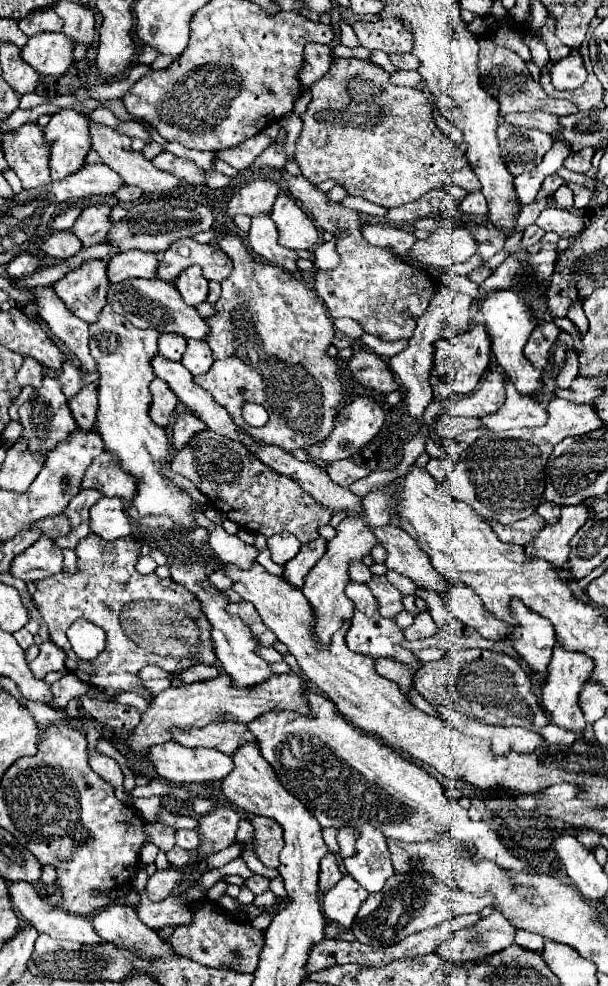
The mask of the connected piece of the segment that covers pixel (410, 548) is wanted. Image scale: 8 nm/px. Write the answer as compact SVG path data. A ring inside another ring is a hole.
M388 525L382 529L374 529L374 533L378 533L380 545L388 551L384 563L388 569L410 577L420 587L434 589L436 593L446 589L446 581L434 571L434 567L430 565L430 557L422 549L418 549L414 537L410 537L402 527Z

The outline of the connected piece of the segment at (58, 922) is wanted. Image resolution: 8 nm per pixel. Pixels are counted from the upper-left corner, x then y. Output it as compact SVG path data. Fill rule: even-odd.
M6 881L8 885L8 897L12 901L12 905L20 911L20 915L26 919L26 923L34 925L40 933L48 933L52 937L58 939L70 939L70 941L80 941L80 943L102 943L102 937L98 937L92 929L92 921L82 917L82 915L72 915L66 913L62 909L56 909L54 905L50 905L48 901L44 901L36 887L28 881Z

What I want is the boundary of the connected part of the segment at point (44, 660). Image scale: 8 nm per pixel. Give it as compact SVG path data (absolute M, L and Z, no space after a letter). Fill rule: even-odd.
M52 641L40 645L40 655L30 661L30 669L36 677L44 677L50 671L62 671L64 669L66 653Z

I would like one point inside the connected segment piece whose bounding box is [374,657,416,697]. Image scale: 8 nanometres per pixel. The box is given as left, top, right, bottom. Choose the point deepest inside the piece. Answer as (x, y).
(394, 670)

